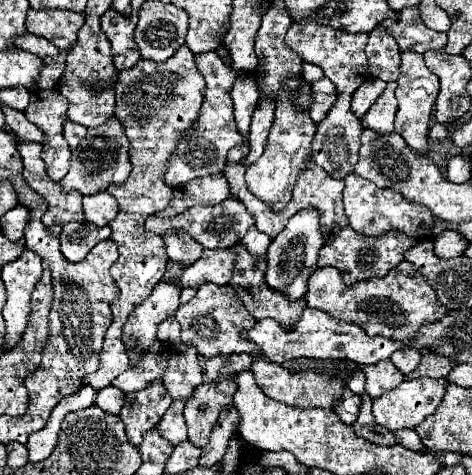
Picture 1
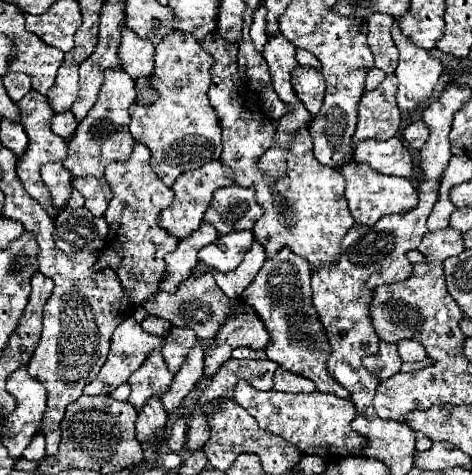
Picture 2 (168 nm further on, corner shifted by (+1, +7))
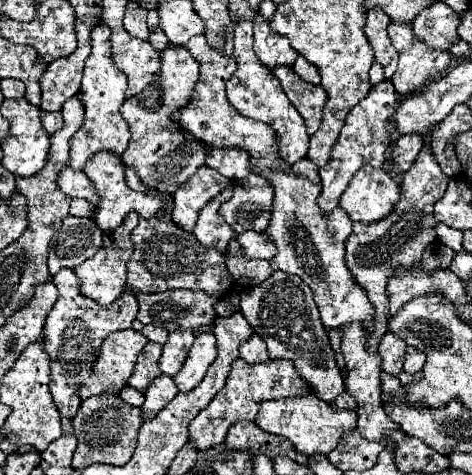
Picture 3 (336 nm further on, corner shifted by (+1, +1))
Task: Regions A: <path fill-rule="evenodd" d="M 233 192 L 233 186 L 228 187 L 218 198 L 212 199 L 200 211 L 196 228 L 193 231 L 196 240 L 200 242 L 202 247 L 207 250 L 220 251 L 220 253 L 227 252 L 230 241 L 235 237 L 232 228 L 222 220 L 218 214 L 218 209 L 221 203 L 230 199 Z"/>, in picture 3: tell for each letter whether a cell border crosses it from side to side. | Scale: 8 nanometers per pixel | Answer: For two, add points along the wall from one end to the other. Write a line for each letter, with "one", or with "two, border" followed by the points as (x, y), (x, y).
A: one

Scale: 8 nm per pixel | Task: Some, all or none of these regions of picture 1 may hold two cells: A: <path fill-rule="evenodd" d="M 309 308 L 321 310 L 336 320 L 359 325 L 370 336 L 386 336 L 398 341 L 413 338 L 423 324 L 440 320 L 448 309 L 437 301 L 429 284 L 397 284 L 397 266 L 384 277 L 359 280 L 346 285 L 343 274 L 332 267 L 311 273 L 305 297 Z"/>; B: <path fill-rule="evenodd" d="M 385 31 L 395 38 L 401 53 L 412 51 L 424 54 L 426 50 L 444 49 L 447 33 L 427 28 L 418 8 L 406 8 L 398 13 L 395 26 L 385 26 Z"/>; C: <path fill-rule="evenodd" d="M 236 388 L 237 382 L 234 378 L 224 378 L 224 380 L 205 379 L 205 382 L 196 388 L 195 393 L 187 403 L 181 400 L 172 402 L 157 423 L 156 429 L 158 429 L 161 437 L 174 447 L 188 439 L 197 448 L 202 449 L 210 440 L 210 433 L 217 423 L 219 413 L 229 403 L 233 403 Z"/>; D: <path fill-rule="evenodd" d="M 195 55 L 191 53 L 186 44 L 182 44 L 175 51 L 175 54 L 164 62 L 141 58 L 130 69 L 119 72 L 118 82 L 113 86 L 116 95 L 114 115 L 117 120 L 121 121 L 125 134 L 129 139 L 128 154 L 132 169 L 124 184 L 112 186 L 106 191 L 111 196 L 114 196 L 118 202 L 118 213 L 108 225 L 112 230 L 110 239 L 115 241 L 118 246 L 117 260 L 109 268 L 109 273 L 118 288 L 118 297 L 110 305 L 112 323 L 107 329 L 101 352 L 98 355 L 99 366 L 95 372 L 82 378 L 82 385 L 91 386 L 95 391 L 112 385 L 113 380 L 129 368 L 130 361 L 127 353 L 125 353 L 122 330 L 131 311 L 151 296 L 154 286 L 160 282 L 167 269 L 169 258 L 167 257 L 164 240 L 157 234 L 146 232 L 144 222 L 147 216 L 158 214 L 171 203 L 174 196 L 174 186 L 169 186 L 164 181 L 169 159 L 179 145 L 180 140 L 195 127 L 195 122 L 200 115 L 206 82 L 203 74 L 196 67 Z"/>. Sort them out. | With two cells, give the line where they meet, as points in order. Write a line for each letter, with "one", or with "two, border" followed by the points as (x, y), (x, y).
A: one
B: one
C: two, border (185, 403), (183, 419), (186, 423), (188, 438)
D: one

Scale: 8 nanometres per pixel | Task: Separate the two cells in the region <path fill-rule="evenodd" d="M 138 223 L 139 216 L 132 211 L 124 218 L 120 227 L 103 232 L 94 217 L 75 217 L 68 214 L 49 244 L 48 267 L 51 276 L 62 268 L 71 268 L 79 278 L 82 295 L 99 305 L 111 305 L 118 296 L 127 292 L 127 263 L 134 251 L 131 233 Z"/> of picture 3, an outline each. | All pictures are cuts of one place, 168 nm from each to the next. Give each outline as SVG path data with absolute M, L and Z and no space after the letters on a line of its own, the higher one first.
M134 211L128 213L120 227L117 227L114 231L104 232L103 245L97 255L90 257L86 262L73 269L81 283L82 295L93 299L99 305L111 305L115 299L118 299L118 296L127 292L127 263L134 251L131 233L138 226L138 223L139 216Z
M64 217L49 244L48 267L51 276L62 268L75 269L97 255L103 245L104 232L94 217Z

